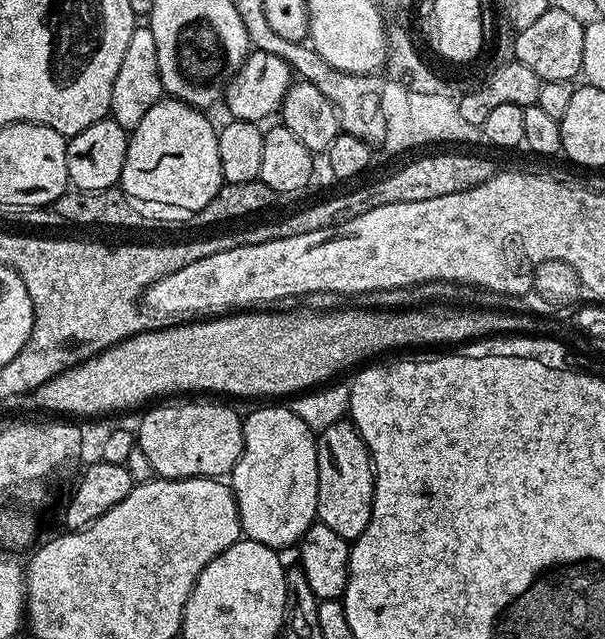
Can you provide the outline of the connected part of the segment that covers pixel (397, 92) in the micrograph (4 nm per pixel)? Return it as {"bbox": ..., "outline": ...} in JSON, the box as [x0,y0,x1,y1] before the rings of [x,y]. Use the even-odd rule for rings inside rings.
{"bbox":[382,80,479,153],"outline":[[[387,80],[382,93],[382,115],[386,120],[383,148],[392,153],[410,151],[440,141],[460,141],[479,136],[479,128],[466,124],[456,112],[453,100],[442,100],[436,95],[419,94],[404,88],[400,83]]]}

